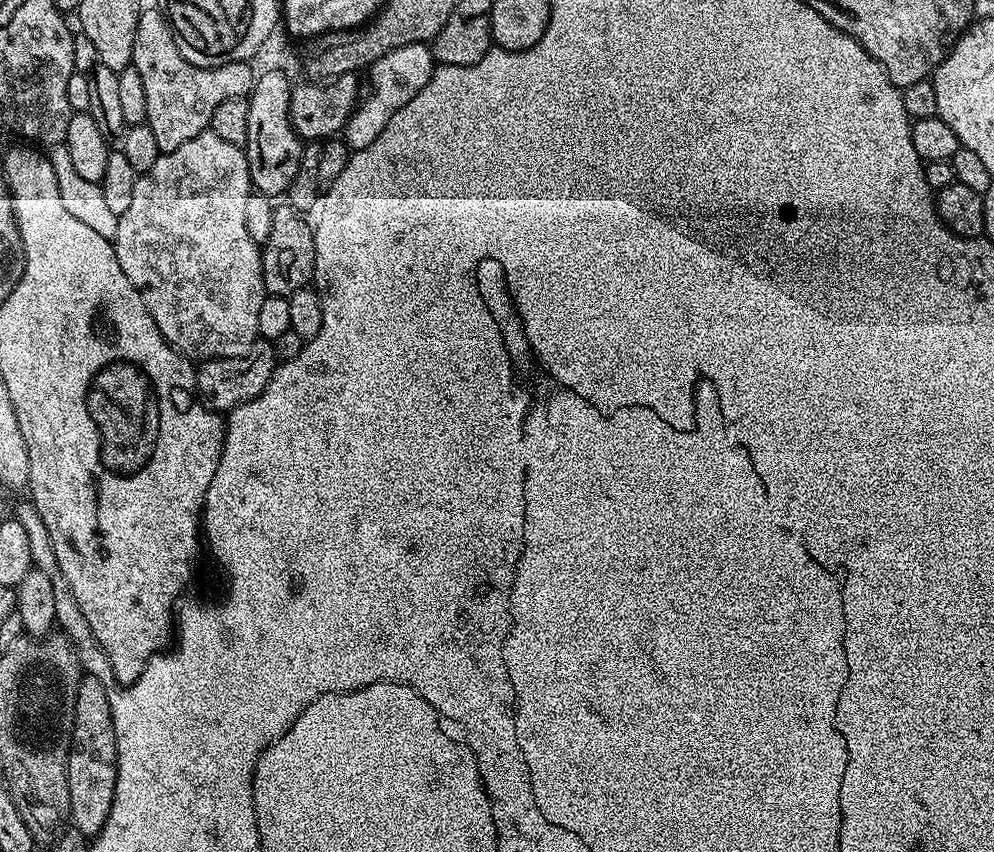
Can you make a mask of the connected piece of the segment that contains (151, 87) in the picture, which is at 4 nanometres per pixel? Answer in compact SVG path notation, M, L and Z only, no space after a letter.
M156 6L145 7L134 30L131 67L138 70L142 87L146 89L146 122L150 130L154 130L161 153L178 150L178 146L202 134L211 125L214 110L226 102L226 98L247 97L254 79L252 66L243 60L231 60L229 64L217 68L203 68L190 63L179 52L164 13Z

